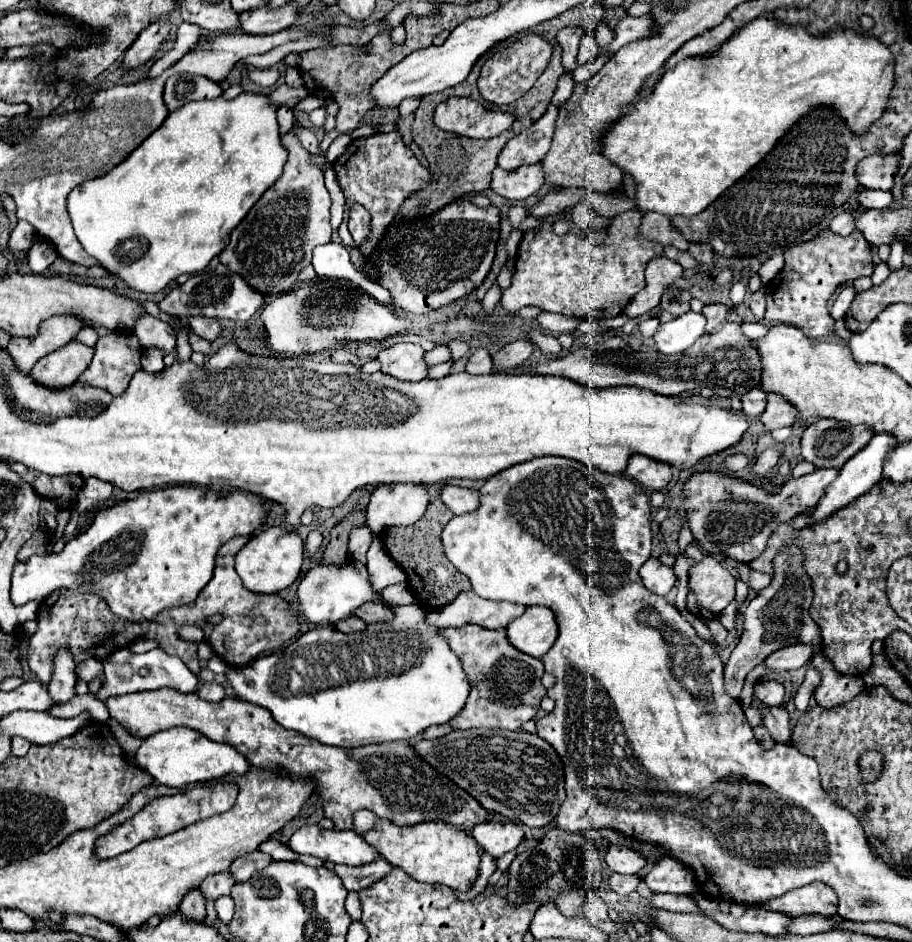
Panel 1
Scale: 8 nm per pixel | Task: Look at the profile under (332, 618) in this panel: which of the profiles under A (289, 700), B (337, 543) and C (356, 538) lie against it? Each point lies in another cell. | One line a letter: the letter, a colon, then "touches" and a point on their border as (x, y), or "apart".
A: touches (402, 606)
B: touches (335, 563)
C: touches (357, 559)

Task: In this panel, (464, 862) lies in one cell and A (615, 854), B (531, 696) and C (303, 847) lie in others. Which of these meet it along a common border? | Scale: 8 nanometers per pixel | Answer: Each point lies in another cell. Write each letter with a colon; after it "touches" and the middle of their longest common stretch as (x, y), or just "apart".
A: apart
B: apart
C: touches (371, 846)

